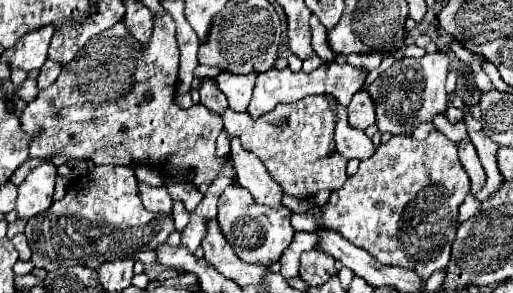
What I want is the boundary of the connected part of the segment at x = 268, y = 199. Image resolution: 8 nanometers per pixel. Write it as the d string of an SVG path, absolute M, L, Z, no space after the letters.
M232 148L236 154L236 174L238 174L238 184L248 188L252 198L258 200L260 204L268 206L283 206L282 196L284 191L279 184L276 184L268 174L262 162L254 158L254 154L244 152L242 148Z

